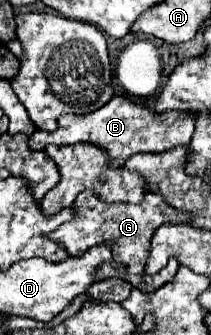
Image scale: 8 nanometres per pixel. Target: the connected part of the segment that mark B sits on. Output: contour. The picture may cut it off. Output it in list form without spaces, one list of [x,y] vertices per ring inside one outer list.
[[[114,96],[108,104],[92,114],[64,114],[58,118],[58,128],[54,132],[36,130],[28,138],[28,146],[32,150],[44,150],[48,144],[78,144],[88,142],[100,146],[108,152],[110,166],[122,166],[136,152],[166,152],[174,146],[186,146],[194,132],[194,114],[188,112],[162,112],[156,114],[150,108],[142,108],[128,98]]]

